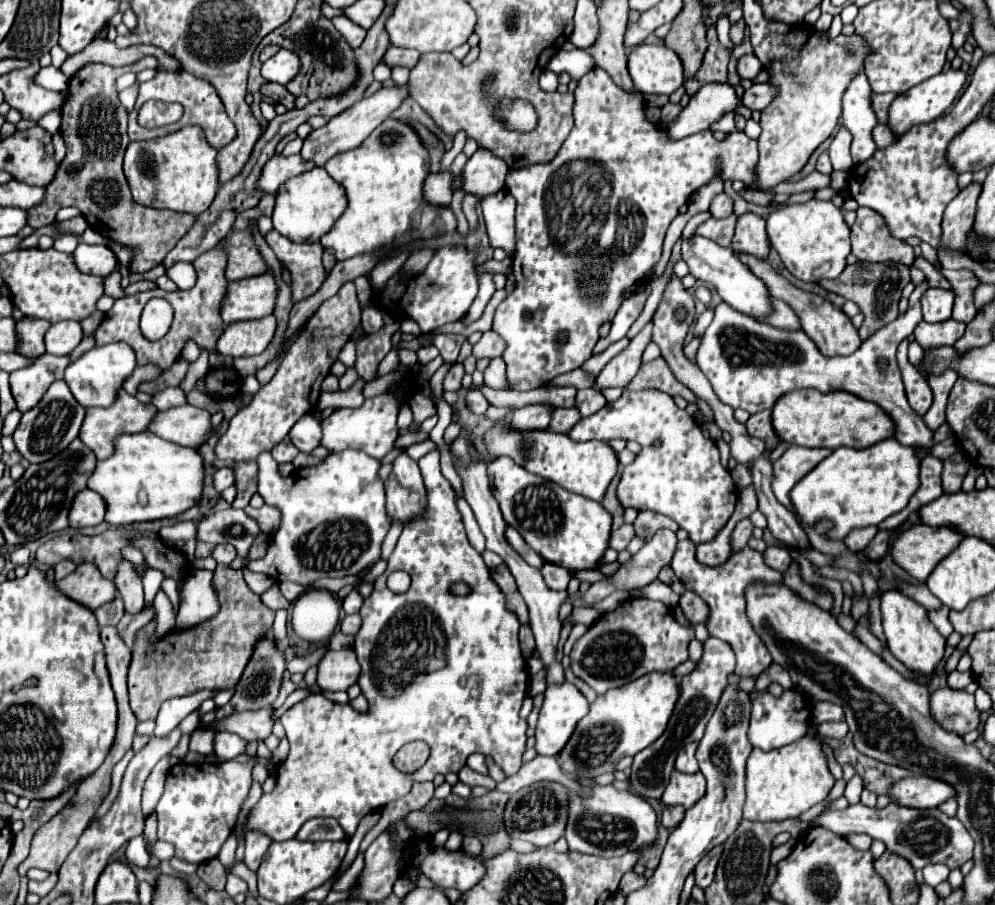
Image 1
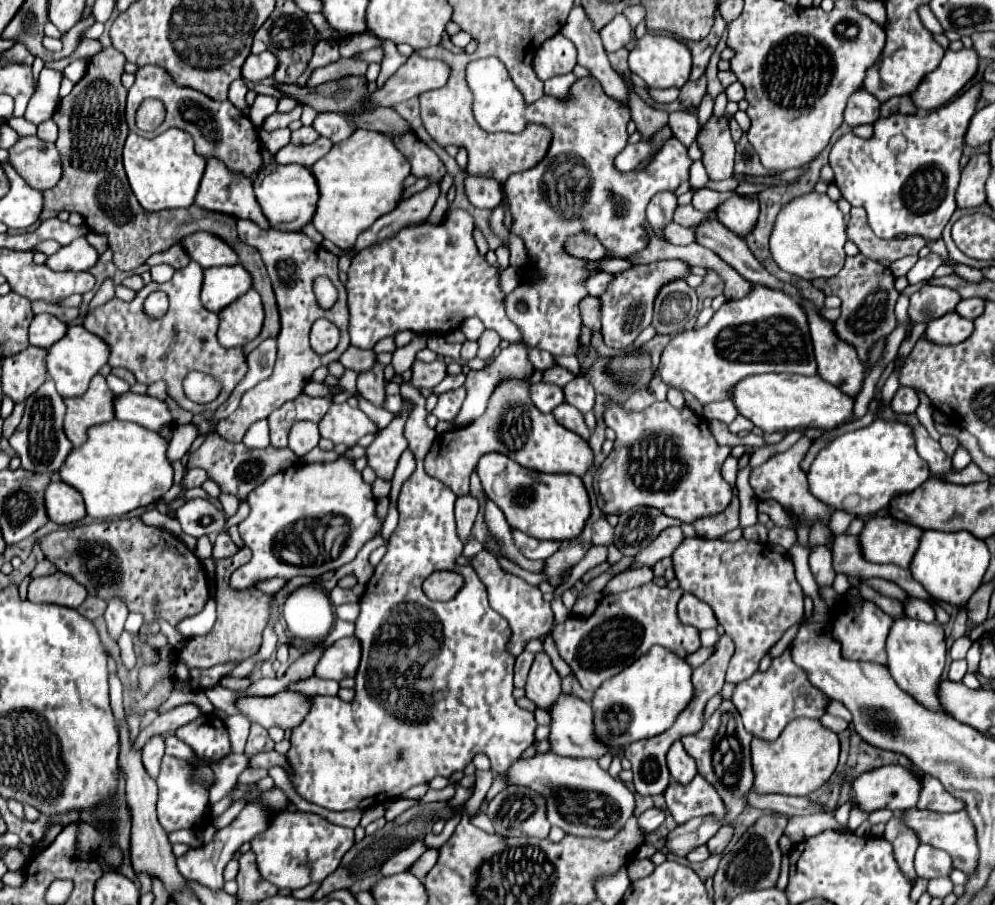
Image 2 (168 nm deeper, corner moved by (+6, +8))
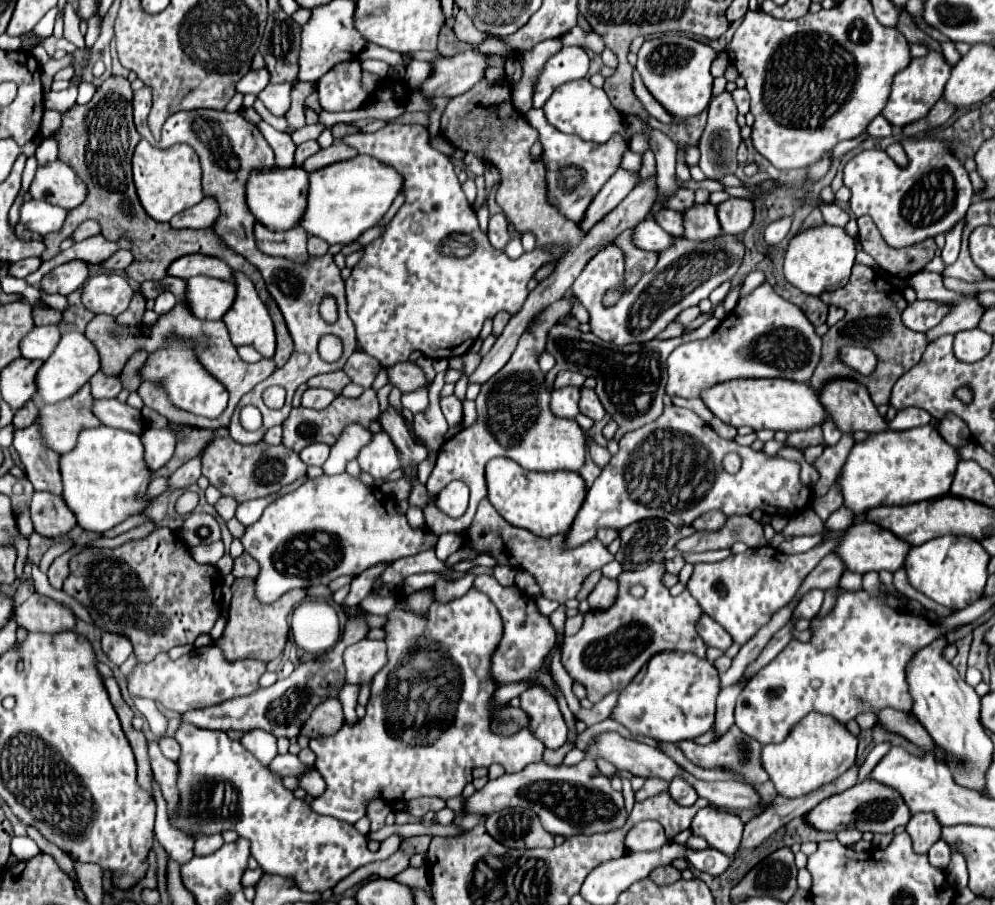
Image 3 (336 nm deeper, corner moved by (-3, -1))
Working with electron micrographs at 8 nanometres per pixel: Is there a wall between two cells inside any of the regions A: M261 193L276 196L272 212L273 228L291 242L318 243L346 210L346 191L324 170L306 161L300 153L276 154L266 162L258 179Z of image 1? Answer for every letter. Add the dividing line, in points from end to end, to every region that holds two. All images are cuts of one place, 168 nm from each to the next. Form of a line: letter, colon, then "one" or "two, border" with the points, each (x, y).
A: two, border (315, 167), (284, 181), (275, 191), (275, 195)

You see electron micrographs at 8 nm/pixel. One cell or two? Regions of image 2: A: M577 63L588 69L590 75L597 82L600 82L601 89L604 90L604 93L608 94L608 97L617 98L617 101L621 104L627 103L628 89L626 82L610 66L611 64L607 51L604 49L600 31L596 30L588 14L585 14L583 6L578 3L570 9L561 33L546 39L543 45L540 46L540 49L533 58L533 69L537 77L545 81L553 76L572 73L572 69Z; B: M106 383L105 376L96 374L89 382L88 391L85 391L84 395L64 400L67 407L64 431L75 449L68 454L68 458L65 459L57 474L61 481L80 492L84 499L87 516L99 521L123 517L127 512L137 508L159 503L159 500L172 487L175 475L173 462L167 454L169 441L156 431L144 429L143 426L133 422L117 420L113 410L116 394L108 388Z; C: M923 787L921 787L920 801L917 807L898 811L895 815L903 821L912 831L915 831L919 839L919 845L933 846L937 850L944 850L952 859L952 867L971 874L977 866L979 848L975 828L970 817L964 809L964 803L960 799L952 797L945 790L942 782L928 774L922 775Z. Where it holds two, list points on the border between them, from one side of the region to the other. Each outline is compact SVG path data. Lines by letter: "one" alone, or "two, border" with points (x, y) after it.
A: two, border (561, 34), (575, 48), (577, 62)
B: two, border (115, 419), (92, 425), (87, 430), (87, 439), (75, 447)
C: two, border (917, 807), (941, 812), (962, 811)

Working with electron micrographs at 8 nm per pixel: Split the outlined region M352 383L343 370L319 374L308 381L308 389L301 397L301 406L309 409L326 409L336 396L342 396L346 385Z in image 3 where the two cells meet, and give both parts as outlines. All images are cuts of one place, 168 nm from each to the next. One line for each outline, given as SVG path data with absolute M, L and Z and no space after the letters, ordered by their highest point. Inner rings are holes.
M343 370L332 373L319 374L308 381L308 387L330 389L335 396L342 396L346 385L352 383L349 376Z
M309 387L301 397L301 406L309 409L326 409L335 399L335 393L330 389Z

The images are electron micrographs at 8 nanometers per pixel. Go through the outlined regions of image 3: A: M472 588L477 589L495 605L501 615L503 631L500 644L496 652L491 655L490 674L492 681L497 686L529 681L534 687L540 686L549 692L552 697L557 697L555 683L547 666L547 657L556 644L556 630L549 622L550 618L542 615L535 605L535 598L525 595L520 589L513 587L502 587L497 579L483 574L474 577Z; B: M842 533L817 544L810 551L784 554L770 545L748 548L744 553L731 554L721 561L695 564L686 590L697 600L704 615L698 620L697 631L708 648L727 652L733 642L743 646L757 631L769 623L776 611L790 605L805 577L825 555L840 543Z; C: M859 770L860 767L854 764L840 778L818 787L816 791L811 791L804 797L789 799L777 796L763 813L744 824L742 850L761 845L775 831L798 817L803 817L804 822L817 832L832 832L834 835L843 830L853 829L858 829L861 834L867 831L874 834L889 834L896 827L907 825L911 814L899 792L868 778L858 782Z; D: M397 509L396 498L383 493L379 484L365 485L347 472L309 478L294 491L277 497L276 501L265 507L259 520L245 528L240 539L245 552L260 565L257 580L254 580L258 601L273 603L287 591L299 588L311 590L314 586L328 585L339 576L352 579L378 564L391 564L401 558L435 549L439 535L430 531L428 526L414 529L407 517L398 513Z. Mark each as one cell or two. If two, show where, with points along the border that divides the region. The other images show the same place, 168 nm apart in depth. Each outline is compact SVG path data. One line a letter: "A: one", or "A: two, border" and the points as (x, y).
A: one
B: two, border (704, 614), (708, 614), (734, 641)
C: two, border (858, 782), (840, 792), (827, 796), (802, 816)
D: one

